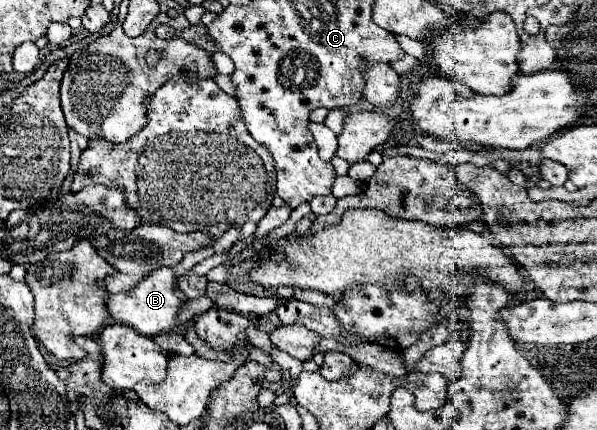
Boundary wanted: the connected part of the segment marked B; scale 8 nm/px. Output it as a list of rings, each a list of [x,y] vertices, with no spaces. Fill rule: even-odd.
[[[159,268],[157,272],[151,272],[149,276],[145,276],[145,280],[141,280],[141,284],[137,284],[137,288],[125,292],[125,294],[113,294],[107,300],[107,310],[109,314],[121,322],[131,326],[133,330],[137,330],[143,336],[157,336],[161,332],[169,334],[169,332],[177,332],[177,314],[183,306],[183,300],[177,296],[177,276],[173,272],[173,268]]]

